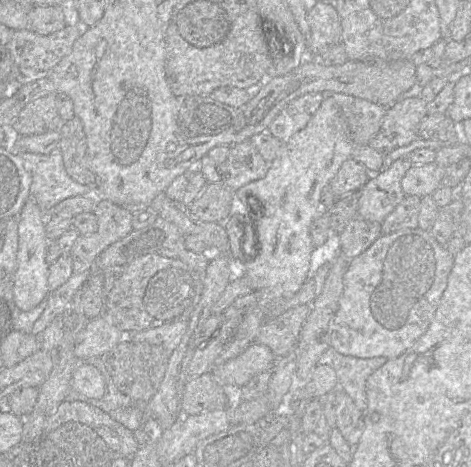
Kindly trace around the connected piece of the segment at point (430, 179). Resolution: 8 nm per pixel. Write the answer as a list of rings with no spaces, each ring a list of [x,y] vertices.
[[[436,162],[413,164],[401,180],[404,194],[419,197],[432,195],[442,185],[445,168]]]

